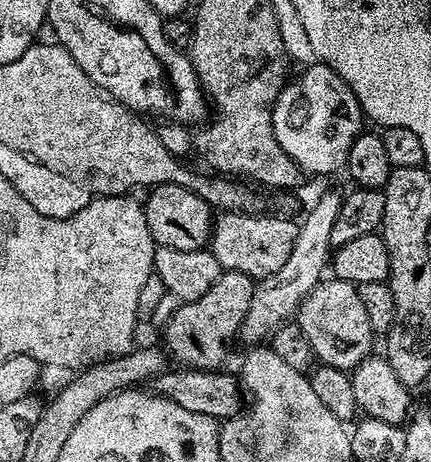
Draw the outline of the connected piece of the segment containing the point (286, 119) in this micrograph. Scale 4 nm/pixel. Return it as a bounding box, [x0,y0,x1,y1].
[271,61,365,176]

